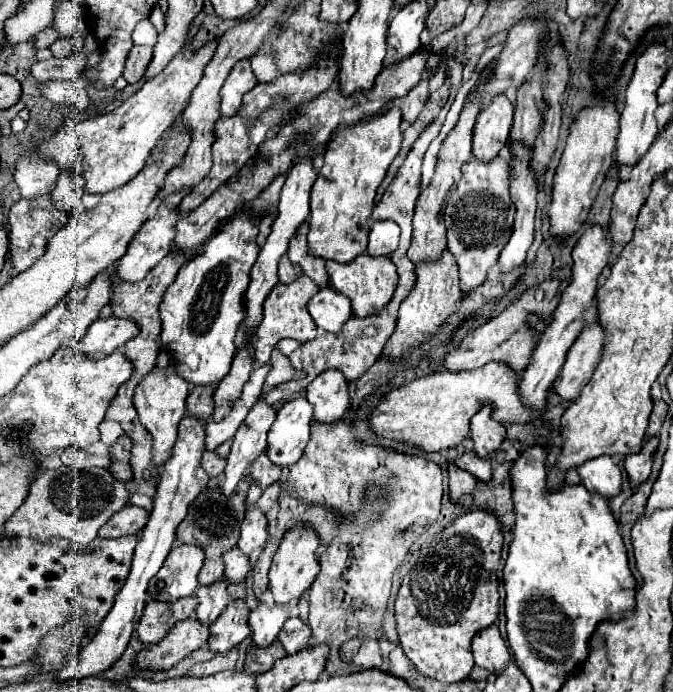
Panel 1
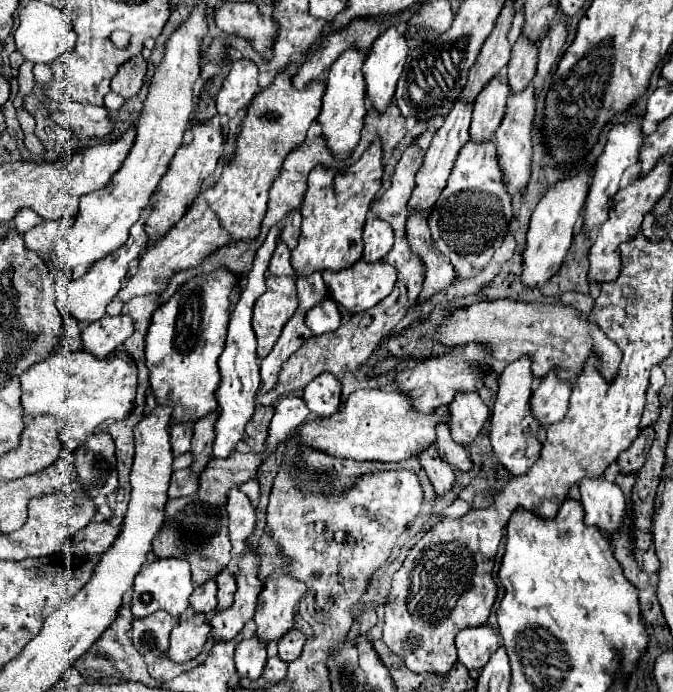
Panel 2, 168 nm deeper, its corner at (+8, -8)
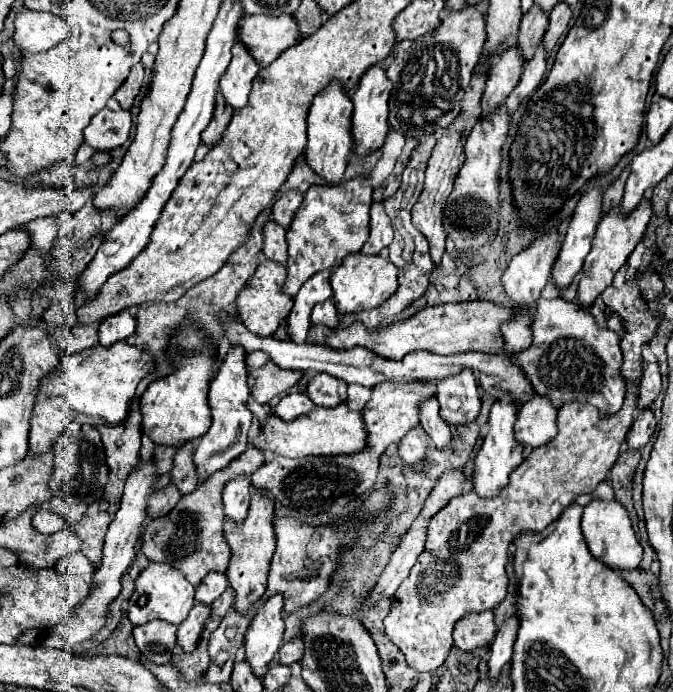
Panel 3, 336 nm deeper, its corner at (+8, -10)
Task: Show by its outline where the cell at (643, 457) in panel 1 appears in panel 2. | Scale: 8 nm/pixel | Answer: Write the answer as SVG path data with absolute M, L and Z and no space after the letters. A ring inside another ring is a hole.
M647 426L647 428L641 428L639 436L631 442L631 446L619 454L617 462L621 466L621 474L635 474L643 462L645 462L645 456L653 444L653 436L655 436L655 430L653 426Z

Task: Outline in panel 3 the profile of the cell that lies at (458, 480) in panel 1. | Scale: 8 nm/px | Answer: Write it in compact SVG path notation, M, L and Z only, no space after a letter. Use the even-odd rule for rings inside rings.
M413 428L401 442L399 442L399 456L407 466L421 466L425 462L425 454L429 448L429 438L423 428Z

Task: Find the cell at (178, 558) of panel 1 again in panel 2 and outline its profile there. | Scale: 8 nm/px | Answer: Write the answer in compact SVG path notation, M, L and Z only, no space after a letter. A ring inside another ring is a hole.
M167 558L167 560L153 560L143 566L143 570L137 574L133 584L133 598L131 598L131 612L135 618L147 618L149 614L157 610L165 610L167 614L181 616L189 608L189 596L193 592L191 582L191 570L187 562L179 558Z

